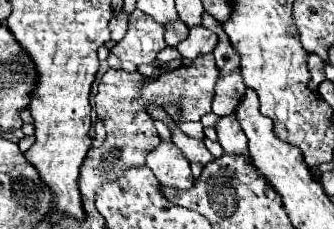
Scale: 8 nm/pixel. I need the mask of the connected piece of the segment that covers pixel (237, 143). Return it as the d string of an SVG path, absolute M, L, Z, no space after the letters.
M232 114L220 118L220 122L216 124L216 132L224 152L248 158L248 140L244 138L244 132L240 130L240 124L236 122L236 118L232 118Z

